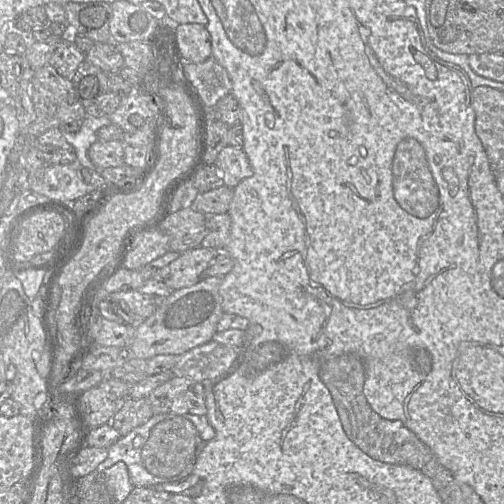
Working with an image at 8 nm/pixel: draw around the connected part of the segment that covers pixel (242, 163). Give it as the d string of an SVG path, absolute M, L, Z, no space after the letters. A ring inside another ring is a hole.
M224 147L214 163L218 169L222 183L235 188L241 181L253 175L253 169L243 147Z

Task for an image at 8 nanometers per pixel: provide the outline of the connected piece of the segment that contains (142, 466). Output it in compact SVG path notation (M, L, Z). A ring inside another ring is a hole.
M164 413L153 415L146 423L120 437L108 448L108 457L97 470L103 472L117 462L127 466L134 487L156 486L182 480L189 476L206 442L194 424L184 416Z

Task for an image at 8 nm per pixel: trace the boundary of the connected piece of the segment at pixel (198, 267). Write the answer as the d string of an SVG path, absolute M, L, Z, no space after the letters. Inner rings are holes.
M196 247L185 251L167 266L155 271L151 279L163 282L172 291L196 284L218 252L209 248Z

